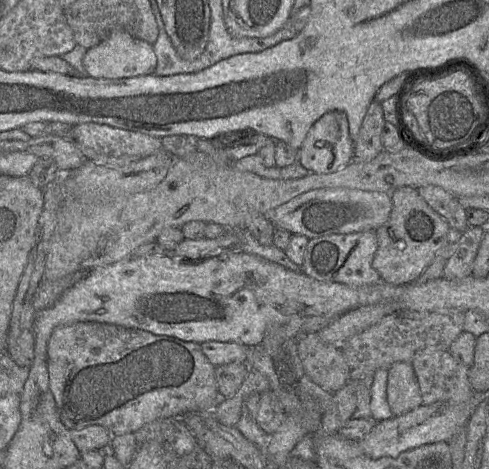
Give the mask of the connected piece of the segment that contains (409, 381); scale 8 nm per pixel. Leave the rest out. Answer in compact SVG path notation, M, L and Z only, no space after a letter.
M395 362L387 373L386 397L393 416L406 414L422 404L420 387L411 364Z

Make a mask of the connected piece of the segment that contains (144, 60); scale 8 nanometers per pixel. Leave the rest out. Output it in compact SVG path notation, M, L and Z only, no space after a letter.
M115 27L99 44L87 49L83 65L84 76L120 79L153 74L157 65L157 57L152 44L135 38L121 27Z

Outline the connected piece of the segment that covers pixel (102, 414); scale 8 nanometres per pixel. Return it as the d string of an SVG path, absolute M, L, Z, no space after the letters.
M75 322L57 327L47 342L49 388L58 416L69 431L92 425L105 427L111 437L135 433L144 425L165 418L212 413L220 402L215 367L196 342L97 322Z

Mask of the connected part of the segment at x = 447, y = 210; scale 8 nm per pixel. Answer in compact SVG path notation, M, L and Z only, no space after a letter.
M427 185L417 188L425 202L445 219L453 231L463 233L469 226L466 219L466 209L458 198L439 186Z

